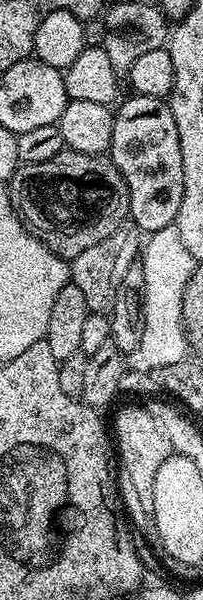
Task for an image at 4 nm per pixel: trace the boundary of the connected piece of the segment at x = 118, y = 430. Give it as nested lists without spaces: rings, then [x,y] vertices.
[[[144,405],[125,406],[111,422],[111,434],[115,439],[115,465],[117,468],[117,487],[121,490],[121,505],[125,508],[125,517],[138,535],[145,537],[145,542],[155,552],[161,550],[161,541],[155,528],[155,472],[159,472],[159,464],[167,460],[171,447],[167,440],[167,432],[151,416]]]

